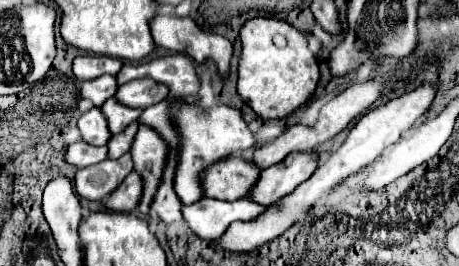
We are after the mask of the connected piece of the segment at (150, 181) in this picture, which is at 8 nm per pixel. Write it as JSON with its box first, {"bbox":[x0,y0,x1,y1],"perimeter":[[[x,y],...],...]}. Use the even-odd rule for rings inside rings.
{"bbox":[131,126,167,214],"perimeter":[[[139,126],[131,144],[131,158],[135,164],[133,170],[137,170],[143,180],[143,194],[137,210],[141,214],[147,214],[153,194],[161,182],[161,170],[167,158],[165,142],[161,142],[161,138],[157,138],[157,132],[149,130],[149,126]]]}

